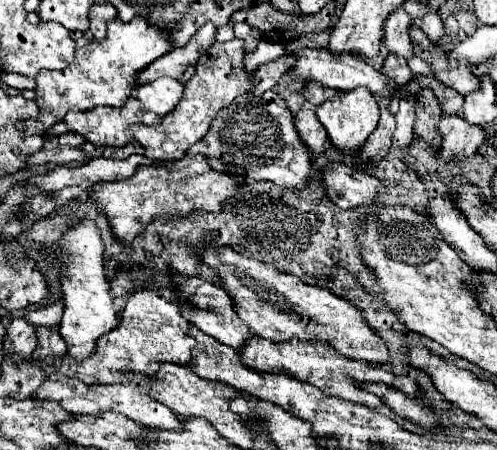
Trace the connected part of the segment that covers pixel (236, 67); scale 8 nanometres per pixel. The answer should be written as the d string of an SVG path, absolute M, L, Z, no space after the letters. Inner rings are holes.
M230 40L222 44L212 44L198 60L196 64L196 76L184 84L184 96L174 112L170 116L162 118L162 124L166 124L166 130L160 126L144 126L134 124L128 128L128 134L132 140L136 140L144 148L144 156L150 160L182 160L190 148L190 144L200 142L212 128L214 118L220 114L222 108L234 102L236 96L246 94L252 90L252 82L244 72L244 42L242 40Z

